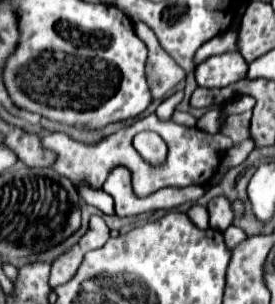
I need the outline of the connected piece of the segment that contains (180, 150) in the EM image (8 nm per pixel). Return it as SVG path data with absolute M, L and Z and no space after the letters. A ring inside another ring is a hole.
M151 113L149 117L141 117L131 127L123 129L123 149L119 149L119 141L115 141L115 151L123 151L123 167L129 167L129 169L133 167L131 171L133 171L133 191L135 191L135 195L147 197L147 195L151 195L151 193L155 193L163 187L189 187L189 185L205 187L205 185L209 185L209 181L217 173L221 157L225 155L225 151L231 145L233 145L231 139L225 137L223 133L209 135L209 133L197 129L197 127L183 127L183 125L173 123L173 121L161 121L155 113ZM139 131L155 131L161 137L165 137L165 143L169 147L169 155L167 155L165 165L151 167L139 157L139 153L131 145L133 135L139 133Z

